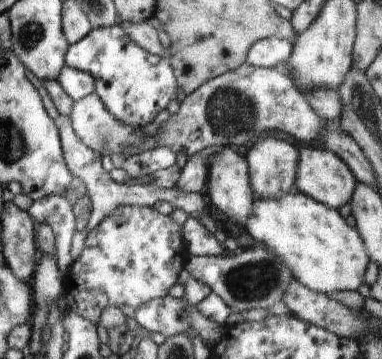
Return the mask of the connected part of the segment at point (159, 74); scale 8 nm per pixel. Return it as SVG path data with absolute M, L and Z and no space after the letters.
M119 24L111 27L92 28L81 41L69 45L69 49L65 53L65 65L94 76L94 92L117 121L121 121L121 123L125 121L125 125L142 128L153 122L160 111L169 107L169 103L176 99L179 87L168 58L147 53L135 41L127 39L127 33L123 29L124 25Z

